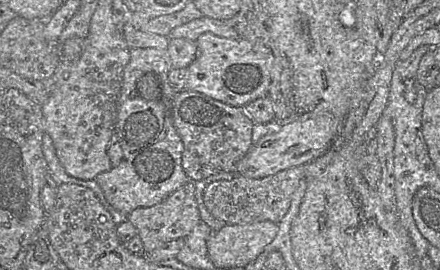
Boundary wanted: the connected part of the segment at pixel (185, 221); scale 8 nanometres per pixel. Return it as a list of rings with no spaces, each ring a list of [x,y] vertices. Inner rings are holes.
[[[194,182],[185,183],[153,206],[136,208],[126,215],[126,220],[137,228],[143,243],[143,254],[150,253],[171,240],[185,238],[201,220]]]

